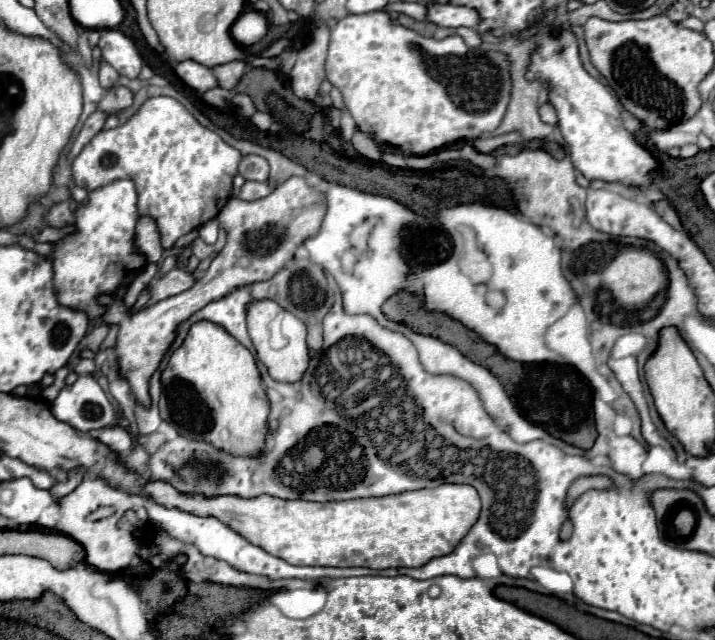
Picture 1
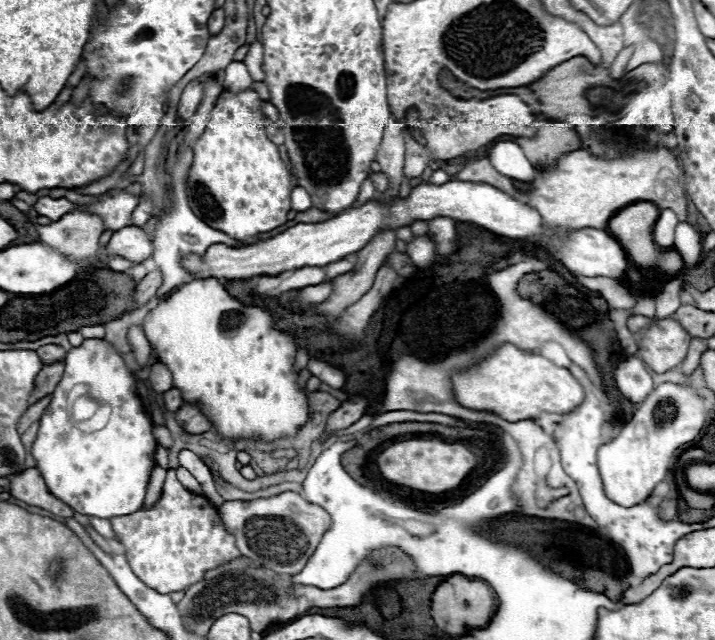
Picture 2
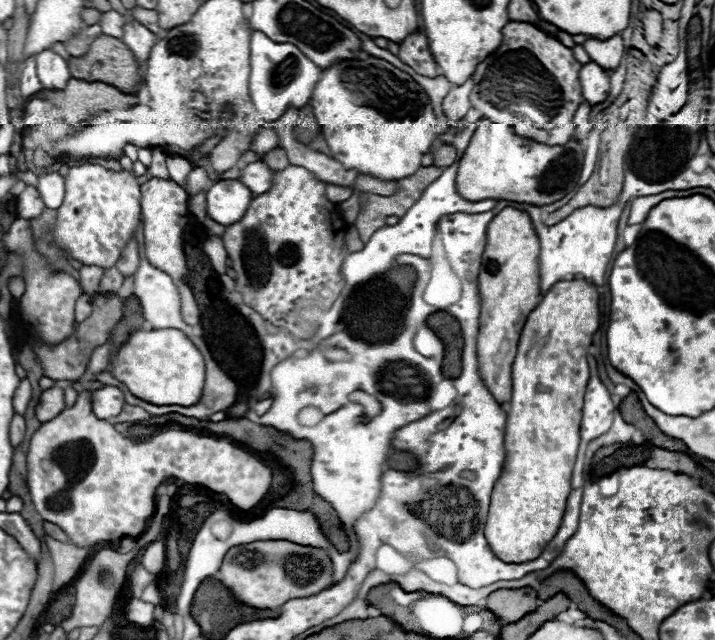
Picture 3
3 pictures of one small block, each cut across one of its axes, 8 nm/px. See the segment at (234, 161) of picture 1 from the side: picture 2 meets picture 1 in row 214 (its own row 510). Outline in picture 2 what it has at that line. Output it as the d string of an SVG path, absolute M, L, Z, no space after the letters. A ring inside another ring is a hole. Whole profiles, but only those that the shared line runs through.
M168 470L162 496L150 510L138 510L128 516L112 518L110 522L112 522L112 528L114 528L120 544L124 546L132 572L144 584L148 584L150 588L154 588L162 594L170 594L170 592L188 588L190 584L196 584L198 580L202 580L206 570L212 570L212 568L240 556L240 552L234 544L234 536L230 536L222 528L222 522L218 520L218 510L206 500L206 496L198 496L198 494L192 494L190 490L186 490L176 480L176 470Z

